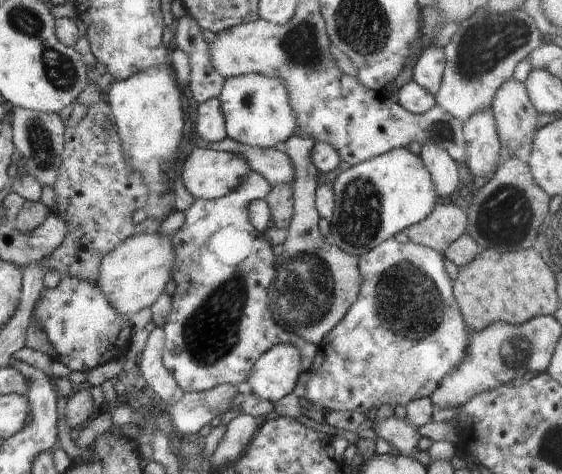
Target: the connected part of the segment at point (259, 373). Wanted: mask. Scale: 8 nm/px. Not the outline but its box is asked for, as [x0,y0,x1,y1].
[248,344,302,404]

